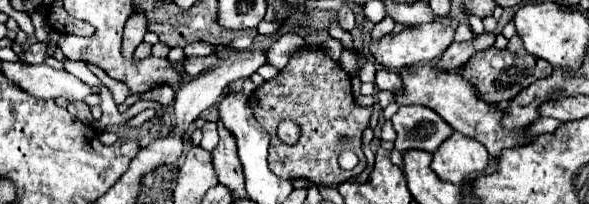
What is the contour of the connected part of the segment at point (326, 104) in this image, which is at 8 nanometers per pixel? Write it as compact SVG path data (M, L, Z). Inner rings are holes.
M300 50L296 52L286 68L272 80L264 82L250 100L254 118L268 130L272 136L268 150L268 168L284 178L296 180L304 178L316 186L336 186L352 176L358 176L364 166L362 154L362 132L368 126L372 108L362 108L354 104L350 76L326 56L324 50ZM284 118L294 118L302 126L302 136L296 146L284 146L276 136L276 126ZM348 148L360 156L360 162L354 170L340 170L338 154Z

